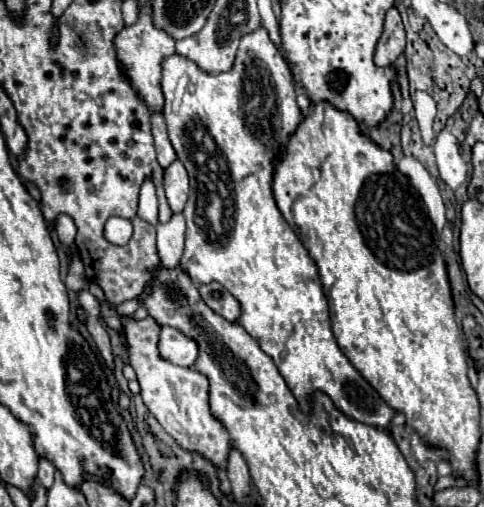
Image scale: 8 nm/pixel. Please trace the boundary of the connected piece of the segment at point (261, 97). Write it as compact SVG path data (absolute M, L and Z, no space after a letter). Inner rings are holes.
M264 29L242 37L236 65L228 73L204 73L186 57L174 53L162 61L162 93L166 101L164 119L170 141L190 175L190 199L182 211L188 225L186 247L178 269L194 283L218 281L238 299L242 315L236 323L242 325L260 343L262 351L274 359L286 385L298 399L300 411L308 413L312 409L314 393L320 391L326 393L334 401L336 409L340 409L348 419L368 423L376 429L388 429L396 411L386 405L386 401L340 351L332 335L330 305L322 291L318 267L294 229L282 217L272 195L272 161L302 119L292 85L292 73L284 57L280 57ZM204 135L214 139L218 147L216 153L206 151L202 143Z

